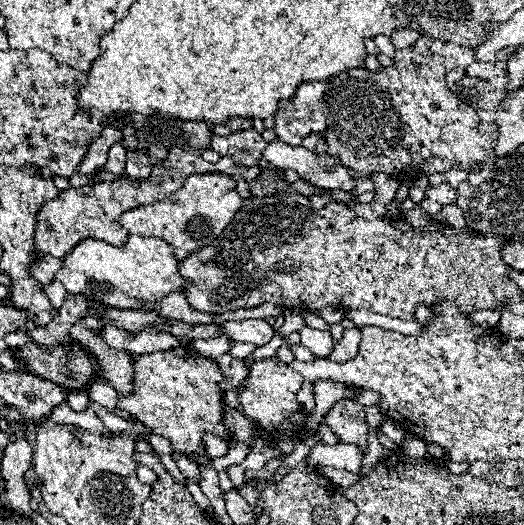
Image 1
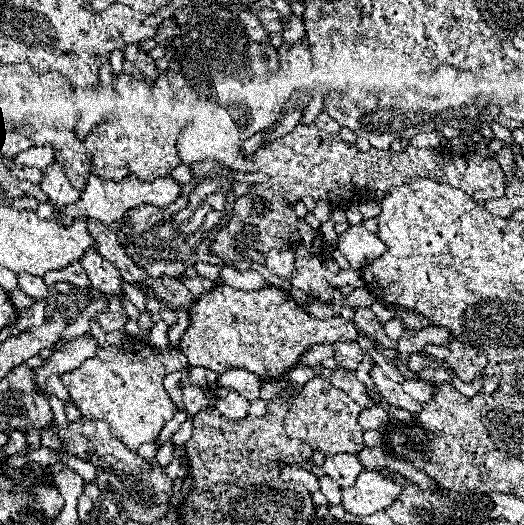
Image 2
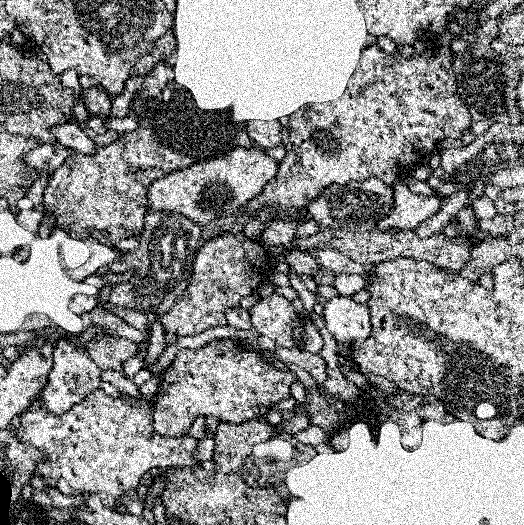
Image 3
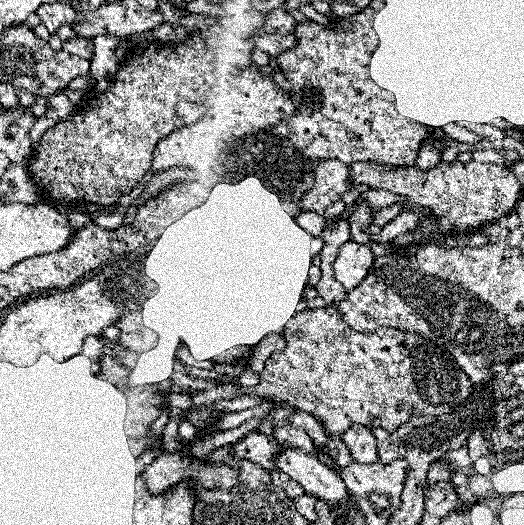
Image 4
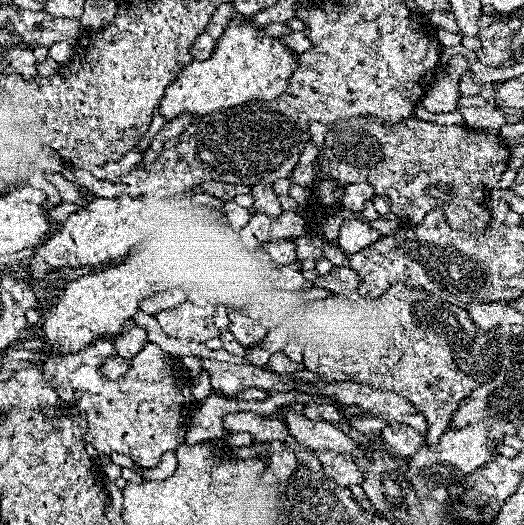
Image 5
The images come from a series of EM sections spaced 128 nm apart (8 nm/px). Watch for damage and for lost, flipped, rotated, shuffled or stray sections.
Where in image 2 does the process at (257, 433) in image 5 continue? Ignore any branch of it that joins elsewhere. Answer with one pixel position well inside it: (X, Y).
(344, 470)

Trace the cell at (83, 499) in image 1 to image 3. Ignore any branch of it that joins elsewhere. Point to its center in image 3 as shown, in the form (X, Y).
(102, 446)

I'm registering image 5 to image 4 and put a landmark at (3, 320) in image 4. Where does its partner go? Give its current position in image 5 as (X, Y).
(39, 305)

